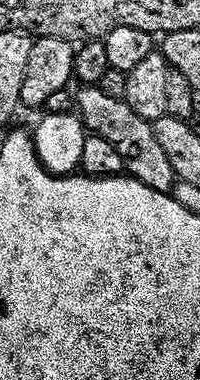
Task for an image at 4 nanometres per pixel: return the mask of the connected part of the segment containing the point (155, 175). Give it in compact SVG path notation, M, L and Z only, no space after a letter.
M98 85L87 87L80 93L77 114L92 136L104 138L113 145L114 149L117 149L126 167L126 174L130 178L141 181L141 185L162 195L174 192L177 182L175 170L165 154L165 149L161 149L157 141L157 133L152 120L137 117L137 113L129 109L126 101L117 97L109 97L109 93L105 93Z

